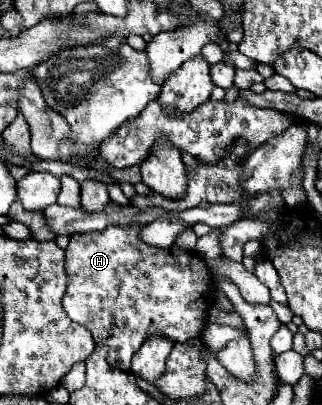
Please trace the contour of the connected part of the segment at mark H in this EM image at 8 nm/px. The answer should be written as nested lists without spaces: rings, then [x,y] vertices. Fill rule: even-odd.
[[[110,226],[110,228],[102,230],[102,232],[72,234],[72,236],[70,236],[70,244],[68,244],[68,248],[66,248],[66,266],[68,266],[66,272],[68,272],[68,276],[70,276],[70,282],[68,282],[64,300],[62,300],[64,312],[68,314],[70,320],[74,320],[74,322],[86,326],[86,328],[92,332],[92,336],[94,336],[96,342],[102,340],[104,344],[108,344],[108,348],[110,348],[110,352],[108,352],[110,364],[122,368],[124,372],[130,372],[130,360],[132,360],[132,356],[134,356],[134,354],[138,352],[138,348],[140,348],[150,336],[154,336],[154,334],[166,336],[166,338],[170,338],[170,340],[174,340],[174,342],[186,342],[186,340],[190,340],[190,338],[196,338],[196,336],[202,332],[204,322],[206,322],[206,314],[208,314],[208,310],[210,310],[210,306],[212,306],[212,278],[210,278],[210,274],[206,272],[204,260],[202,260],[196,252],[186,252],[186,250],[182,250],[182,248],[178,248],[178,246],[170,246],[170,248],[166,248],[166,250],[162,250],[162,248],[150,248],[148,244],[142,244],[142,242],[138,240],[138,230],[140,230],[140,228],[118,228],[118,226]]]

